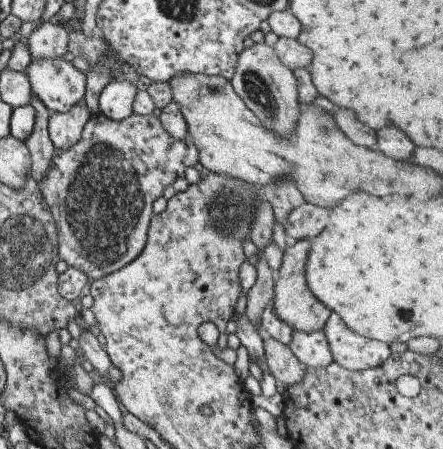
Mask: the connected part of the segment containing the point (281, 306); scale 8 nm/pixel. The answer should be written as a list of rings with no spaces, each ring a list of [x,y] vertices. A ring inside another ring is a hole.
[[[300,239],[288,243],[281,256],[280,268],[274,277],[271,307],[276,316],[294,332],[312,333],[322,330],[331,310],[328,310],[308,288],[305,281],[305,264],[308,251],[311,249],[309,239]]]

